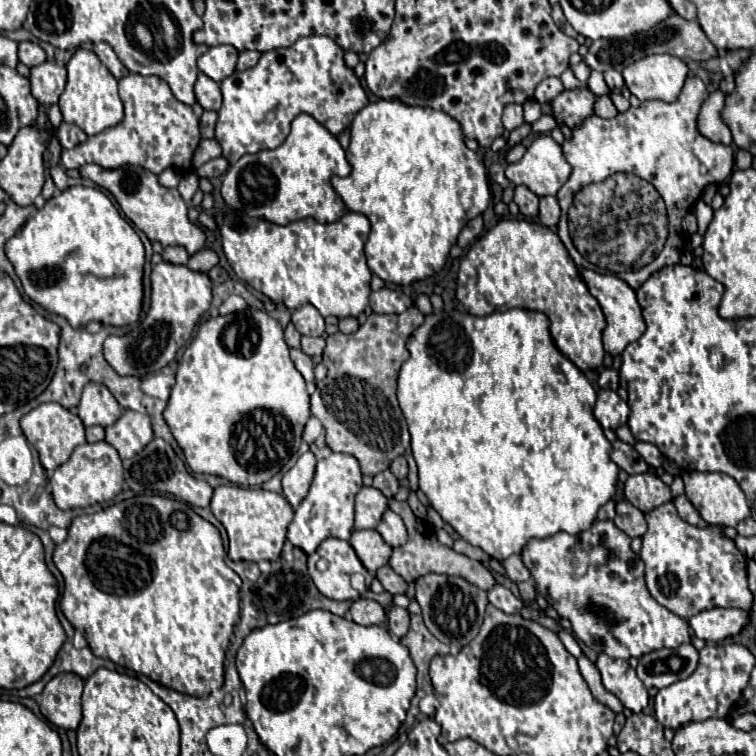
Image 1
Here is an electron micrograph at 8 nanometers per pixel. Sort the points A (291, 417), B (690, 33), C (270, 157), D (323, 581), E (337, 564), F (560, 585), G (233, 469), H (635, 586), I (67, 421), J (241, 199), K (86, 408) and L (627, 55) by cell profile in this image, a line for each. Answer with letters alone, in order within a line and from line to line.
A G
B L
C J
D E
F H
I
K

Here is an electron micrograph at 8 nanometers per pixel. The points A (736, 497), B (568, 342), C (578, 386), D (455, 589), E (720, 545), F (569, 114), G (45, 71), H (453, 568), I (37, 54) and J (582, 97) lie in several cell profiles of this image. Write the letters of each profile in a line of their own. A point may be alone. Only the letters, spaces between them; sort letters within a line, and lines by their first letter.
A
B
C
D
E
F J
G
H
I

